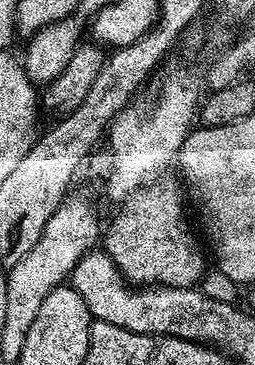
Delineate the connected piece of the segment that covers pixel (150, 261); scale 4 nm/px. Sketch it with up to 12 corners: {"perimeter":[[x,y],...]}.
{"perimeter":[[166,177],[132,191],[105,254],[135,287],[197,287],[208,269]]}

